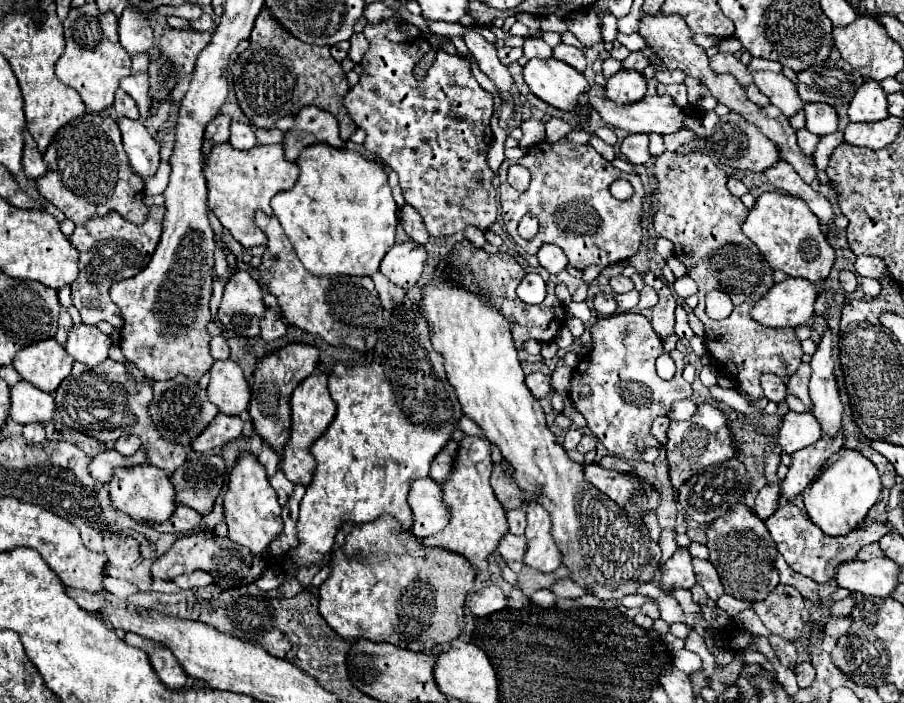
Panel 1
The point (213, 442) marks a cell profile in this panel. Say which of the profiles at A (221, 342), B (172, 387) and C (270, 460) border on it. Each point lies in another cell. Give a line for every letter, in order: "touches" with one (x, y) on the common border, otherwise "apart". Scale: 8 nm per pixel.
A: apart
B: touches (203, 429)
C: apart

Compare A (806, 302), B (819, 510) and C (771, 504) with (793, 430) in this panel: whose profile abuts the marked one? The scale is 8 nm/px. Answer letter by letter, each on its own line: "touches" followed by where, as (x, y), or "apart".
A: apart
B: apart
C: apart

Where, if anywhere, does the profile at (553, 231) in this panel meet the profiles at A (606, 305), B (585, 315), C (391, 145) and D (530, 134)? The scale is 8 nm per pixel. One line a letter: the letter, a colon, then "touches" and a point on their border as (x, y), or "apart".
A: apart
B: apart
C: touches (497, 198)
D: touches (536, 143)

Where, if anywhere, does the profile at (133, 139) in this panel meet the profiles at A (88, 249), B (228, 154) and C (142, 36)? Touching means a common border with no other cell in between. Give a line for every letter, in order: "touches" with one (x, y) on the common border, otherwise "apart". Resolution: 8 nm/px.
A: apart
B: apart
C: apart

